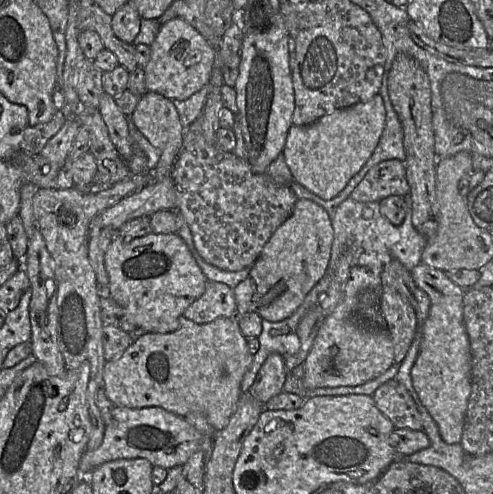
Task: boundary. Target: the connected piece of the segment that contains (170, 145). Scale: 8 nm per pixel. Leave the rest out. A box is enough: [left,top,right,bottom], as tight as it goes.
[131,92,185,182]

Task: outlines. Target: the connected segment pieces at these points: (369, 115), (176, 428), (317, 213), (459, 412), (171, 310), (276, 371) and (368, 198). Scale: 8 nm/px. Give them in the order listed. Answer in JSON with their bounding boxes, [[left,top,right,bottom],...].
[[283,94,385,200],[79,406,213,475],[234,199,334,322],[411,263,471,444],[105,234,207,333],[249,353,286,405],[350,159,408,202]]

